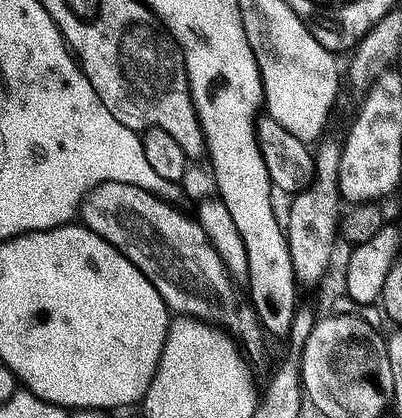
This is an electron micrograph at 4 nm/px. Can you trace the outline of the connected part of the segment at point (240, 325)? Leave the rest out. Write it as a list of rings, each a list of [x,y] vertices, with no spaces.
[[[106,183],[99,185],[84,200],[79,216],[83,228],[110,243],[110,247],[118,250],[127,261],[134,263],[134,267],[138,267],[138,271],[142,271],[142,275],[146,275],[146,279],[150,279],[173,314],[223,327],[238,339],[249,358],[258,356],[266,340],[259,315],[251,304],[240,305],[233,277],[199,221],[191,216],[188,218],[176,208],[180,207],[138,187],[130,187],[126,183]]]

